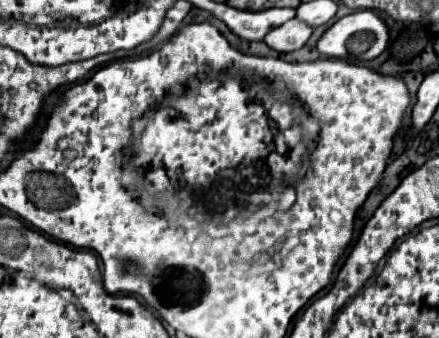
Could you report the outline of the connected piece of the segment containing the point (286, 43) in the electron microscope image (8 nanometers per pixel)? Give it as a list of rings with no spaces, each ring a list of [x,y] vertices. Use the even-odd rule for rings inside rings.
[[[292,18],[288,22],[284,22],[282,26],[274,28],[272,32],[268,32],[268,36],[264,38],[264,42],[274,48],[276,52],[294,52],[298,48],[302,48],[308,38],[312,36],[312,26],[298,20],[298,18]]]

